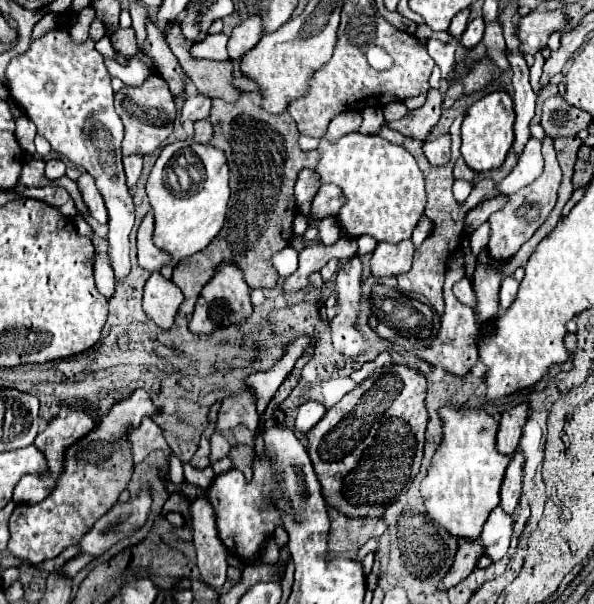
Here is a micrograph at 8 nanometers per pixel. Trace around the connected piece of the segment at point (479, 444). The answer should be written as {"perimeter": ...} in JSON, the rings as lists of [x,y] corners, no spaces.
{"perimeter":[[[441,407],[439,409],[439,417],[441,417],[441,427],[443,427],[443,435],[441,435],[441,443],[431,459],[431,467],[425,475],[425,479],[421,481],[421,499],[423,505],[429,513],[429,517],[433,521],[437,521],[439,525],[443,525],[447,529],[449,535],[453,535],[455,539],[467,539],[467,541],[477,541],[479,533],[489,517],[489,513],[493,511],[493,507],[497,507],[497,499],[499,499],[499,489],[501,489],[501,479],[505,475],[505,469],[509,465],[509,455],[501,455],[495,447],[495,439],[497,439],[497,427],[499,423],[483,409],[467,409],[467,407]]]}

